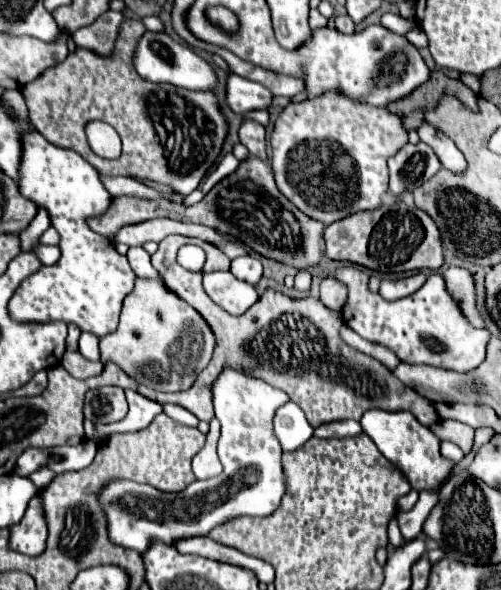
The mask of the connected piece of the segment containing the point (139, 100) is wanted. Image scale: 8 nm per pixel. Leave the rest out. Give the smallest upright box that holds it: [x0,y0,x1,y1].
[23,20,229,196]

